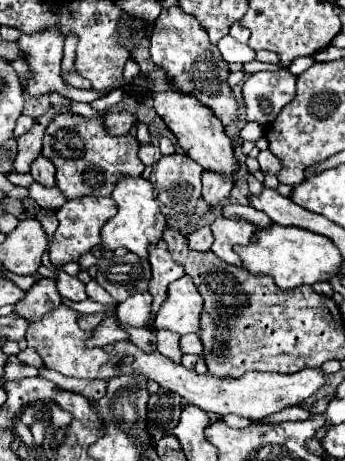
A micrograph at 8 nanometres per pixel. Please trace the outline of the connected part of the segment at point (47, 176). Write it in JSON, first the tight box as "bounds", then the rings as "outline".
{"bounds":[29,156,55,186],"outline":[[[39,156],[35,162],[33,162],[33,168],[29,172],[37,182],[45,184],[45,186],[55,186],[55,166],[45,158],[45,156]]]}

